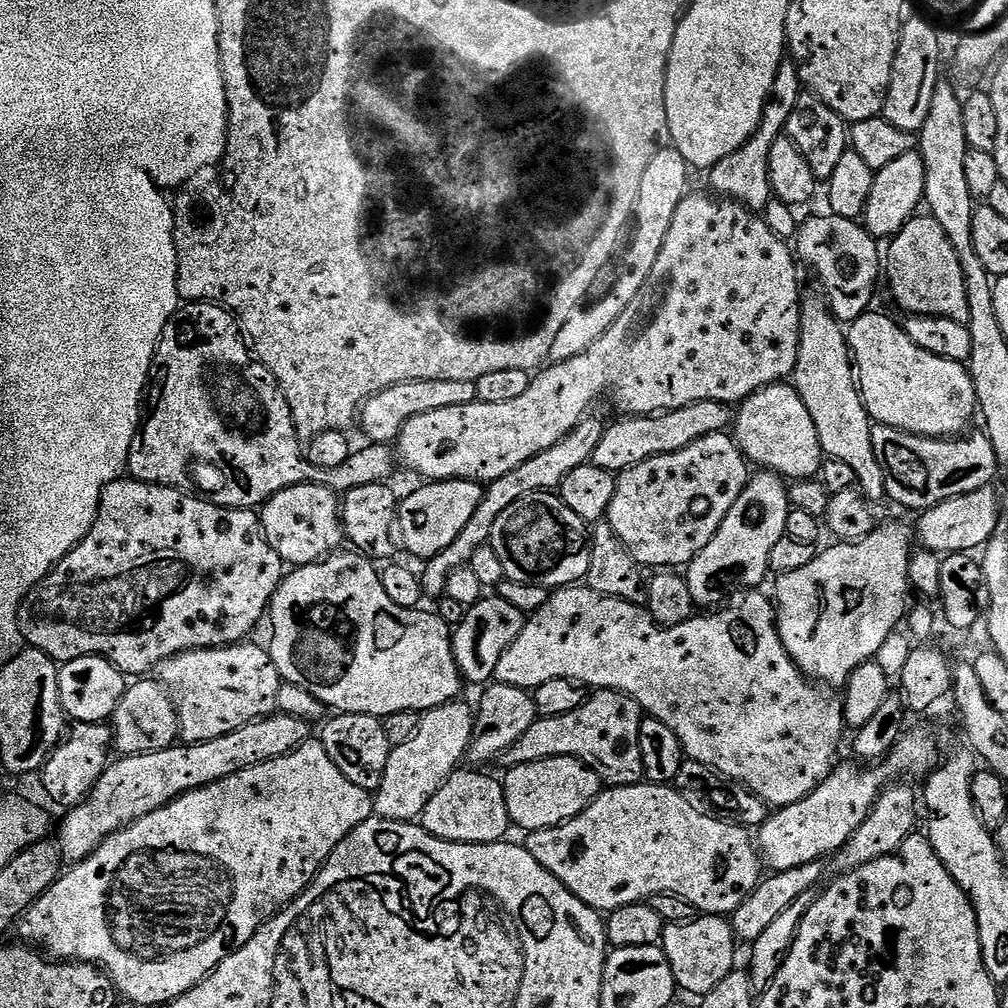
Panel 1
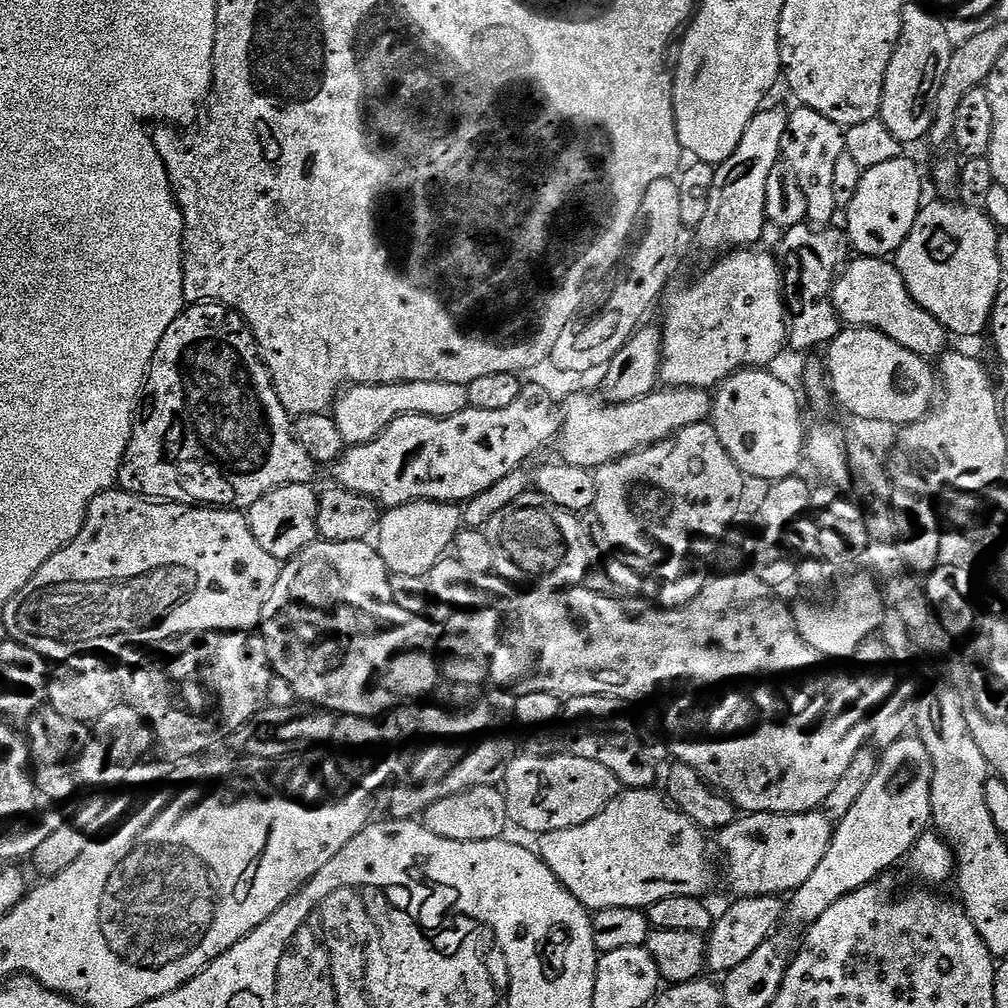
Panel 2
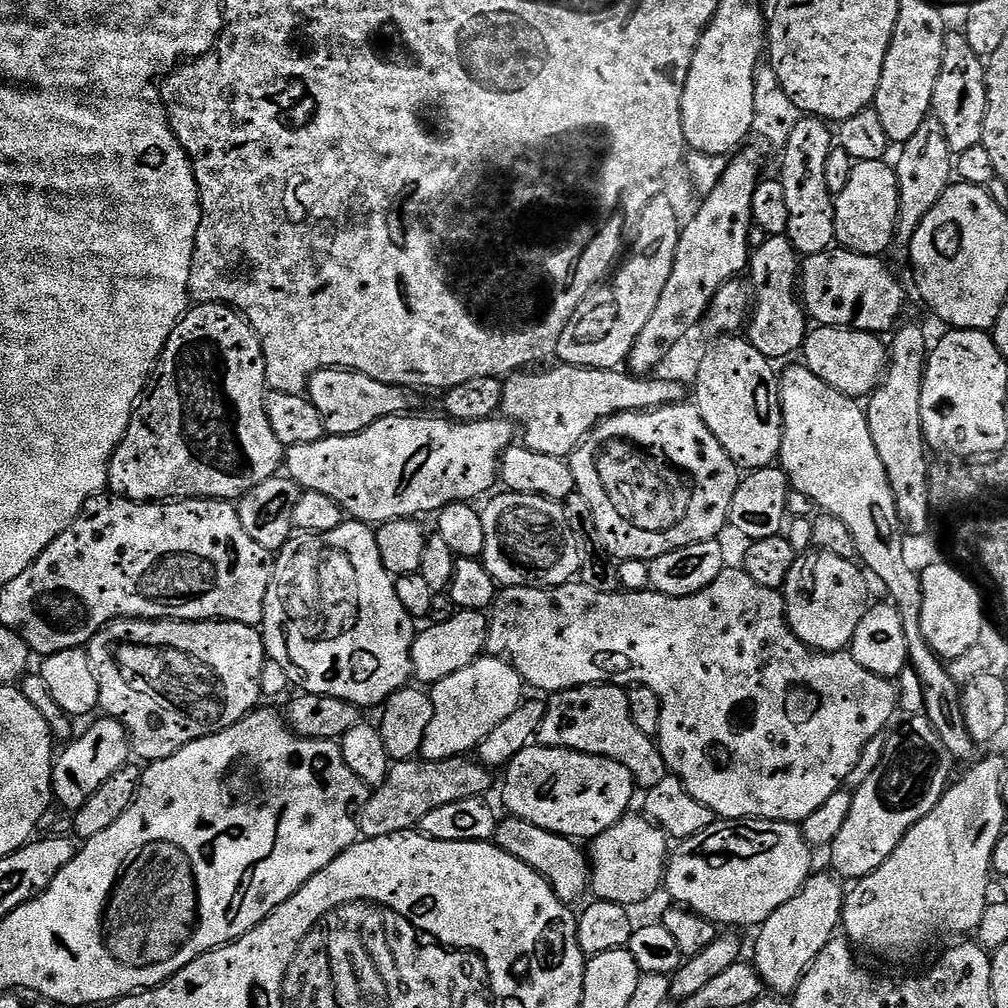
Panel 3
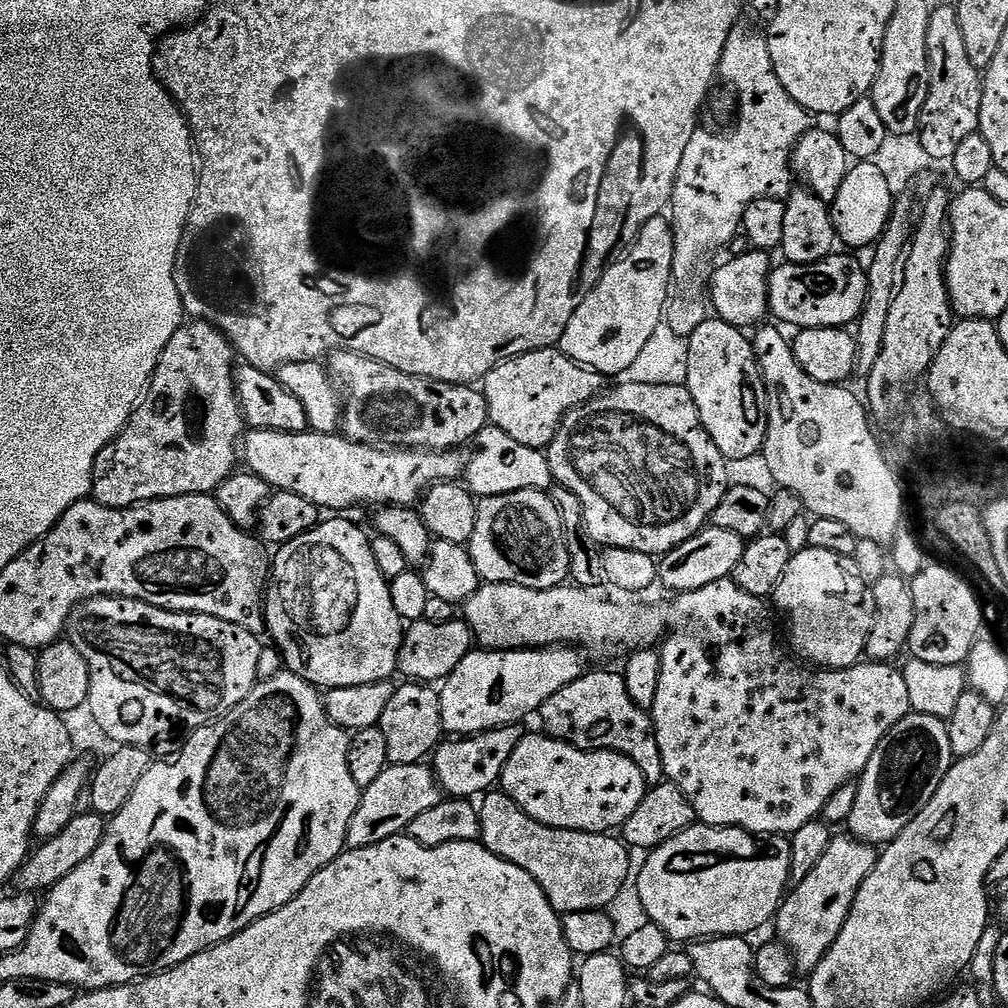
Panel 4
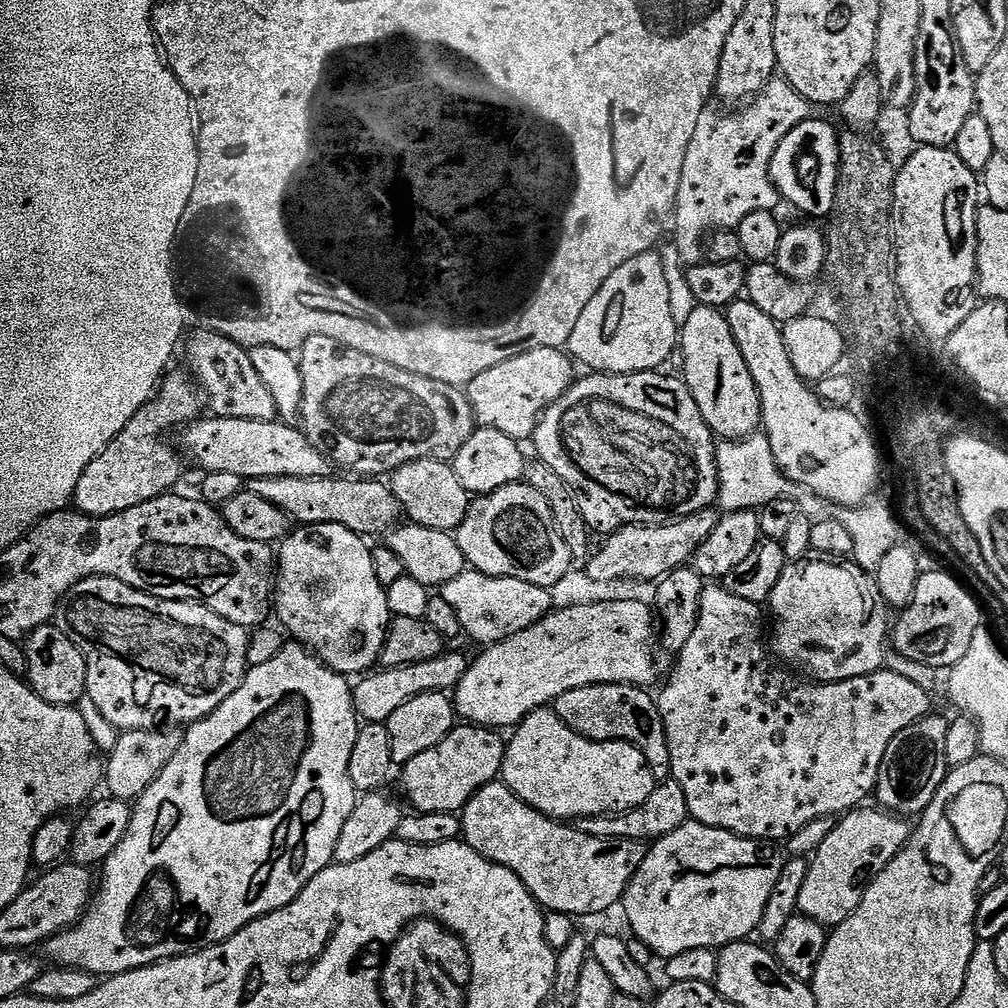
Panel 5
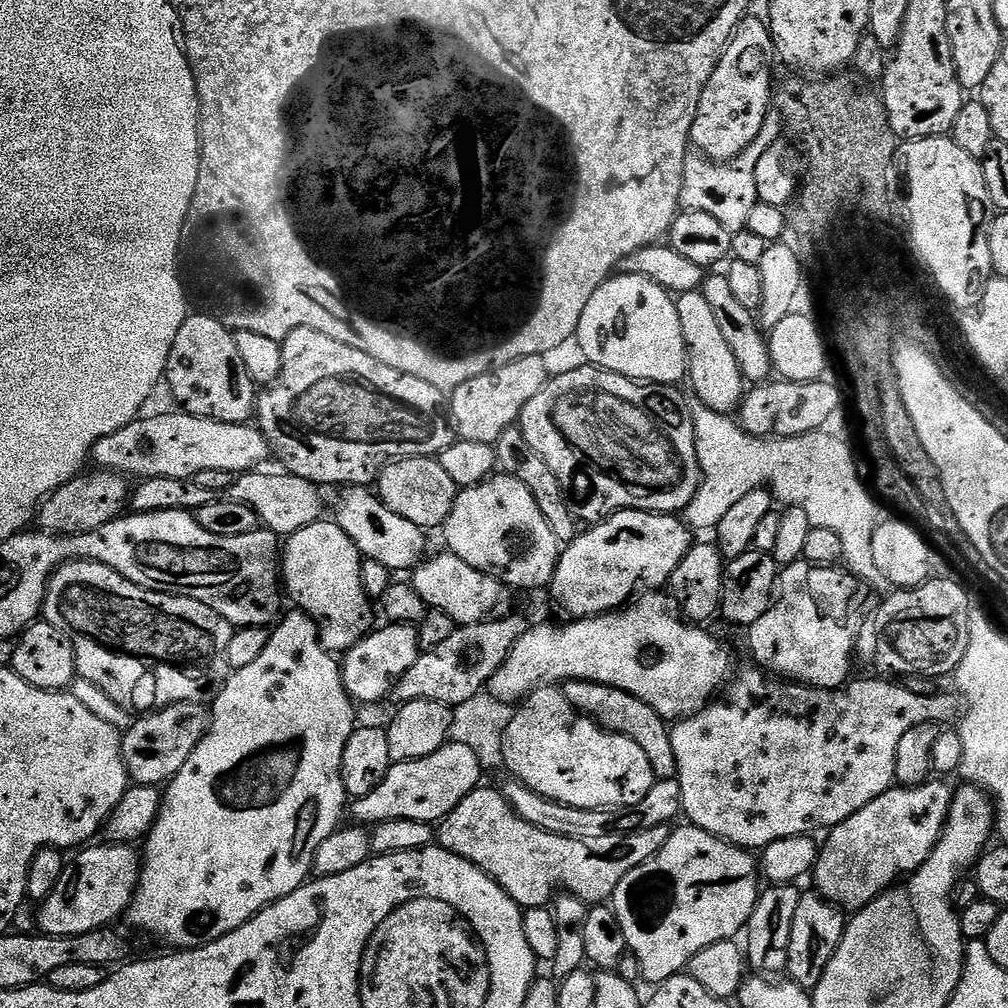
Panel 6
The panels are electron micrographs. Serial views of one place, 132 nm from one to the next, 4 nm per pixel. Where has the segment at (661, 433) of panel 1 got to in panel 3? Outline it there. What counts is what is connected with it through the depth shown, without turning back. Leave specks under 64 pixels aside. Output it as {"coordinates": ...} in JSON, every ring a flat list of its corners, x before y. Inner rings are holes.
{"coordinates":[[560,364,555,366,549,372,524,372,521,376,507,377,504,380,504,389,502,390,502,402,500,403,500,412,503,413,507,419,511,420,513,425,518,426,524,431,524,440,522,440,523,447,541,452,542,454,550,454,551,456,558,456,561,458,571,457,573,450,580,445,585,436,600,423,601,420,610,418,619,412,647,412,650,408,661,408,667,404,682,404,689,399,690,388,683,384,680,380,652,380,656,378,649,378,648,376,637,376,628,370,617,370,614,368,576,368,572,364]]}

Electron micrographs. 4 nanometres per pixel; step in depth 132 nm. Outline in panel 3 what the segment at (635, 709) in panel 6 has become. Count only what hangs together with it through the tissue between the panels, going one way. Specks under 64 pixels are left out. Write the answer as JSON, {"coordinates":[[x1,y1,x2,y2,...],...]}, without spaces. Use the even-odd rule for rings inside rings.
{"coordinates":[[587,684,551,693,546,700,546,718,538,730,535,743,542,748,568,748,571,752,585,752,591,756,610,758,626,770,641,789,658,786,666,774,660,745,638,726,630,714,627,691,618,684]]}

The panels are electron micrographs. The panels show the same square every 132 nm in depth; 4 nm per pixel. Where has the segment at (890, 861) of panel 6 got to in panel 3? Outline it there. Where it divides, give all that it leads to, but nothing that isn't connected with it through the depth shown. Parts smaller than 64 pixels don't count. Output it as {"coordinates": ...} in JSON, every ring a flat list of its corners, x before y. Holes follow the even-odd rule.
{"coordinates":[[813,874,802,886,802,890,790,902,778,906,766,922,759,925,756,936,756,973,764,980,765,989,791,997,806,970,822,954,822,950,837,935,844,915,846,888,835,875]]}

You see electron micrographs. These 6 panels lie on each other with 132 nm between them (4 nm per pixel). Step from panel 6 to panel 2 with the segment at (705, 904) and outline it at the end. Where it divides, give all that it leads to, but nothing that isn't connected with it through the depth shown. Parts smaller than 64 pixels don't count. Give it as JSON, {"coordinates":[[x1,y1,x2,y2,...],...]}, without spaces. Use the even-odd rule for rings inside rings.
{"coordinates":[[754,812,741,815,733,824,715,833,714,840,724,855,724,876,733,897,741,896,780,896,795,892,822,862,822,857,832,841,833,821,827,812,796,812,793,816,777,812]]}

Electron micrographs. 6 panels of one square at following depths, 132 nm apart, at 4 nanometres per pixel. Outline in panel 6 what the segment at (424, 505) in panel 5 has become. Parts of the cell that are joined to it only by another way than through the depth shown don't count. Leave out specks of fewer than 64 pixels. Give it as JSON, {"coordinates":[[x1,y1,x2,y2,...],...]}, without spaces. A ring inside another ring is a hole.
{"coordinates":[[405,456,402,460,385,464,376,478,374,488,380,501,394,510,394,514,425,530,439,529,448,521,458,491,454,478,442,470,439,459,430,456]]}

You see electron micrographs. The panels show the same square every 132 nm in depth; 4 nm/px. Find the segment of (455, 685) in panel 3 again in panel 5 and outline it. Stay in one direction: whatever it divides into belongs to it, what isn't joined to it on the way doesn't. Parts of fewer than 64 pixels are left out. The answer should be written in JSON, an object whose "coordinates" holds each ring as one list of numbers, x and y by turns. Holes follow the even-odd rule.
{"coordinates":[[600,601,596,605,570,606,569,608,557,608,543,616,534,626,506,638,500,644,490,644,483,649,484,652,477,660,473,659,468,665,466,674,456,683,454,689,454,707,457,717,461,721,472,726,491,728,493,730,515,729,516,725,523,722,532,712,539,708,549,707,566,690,578,690,582,686,594,686,595,684,634,684,637,686,649,686,656,680,656,670,654,668,655,654,652,653,652,640,654,644,654,632,652,636,652,624,654,628,654,612,649,605,640,601]]}

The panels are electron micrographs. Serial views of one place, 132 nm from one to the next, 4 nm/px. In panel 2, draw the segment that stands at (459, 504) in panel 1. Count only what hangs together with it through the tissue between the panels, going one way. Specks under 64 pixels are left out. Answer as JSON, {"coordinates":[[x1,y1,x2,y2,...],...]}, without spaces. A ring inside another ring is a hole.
{"coordinates":[[415,500,397,508,389,508,381,515,374,543,389,573,427,577,440,557,455,545,461,527,462,512,457,505,443,504,437,500]]}

